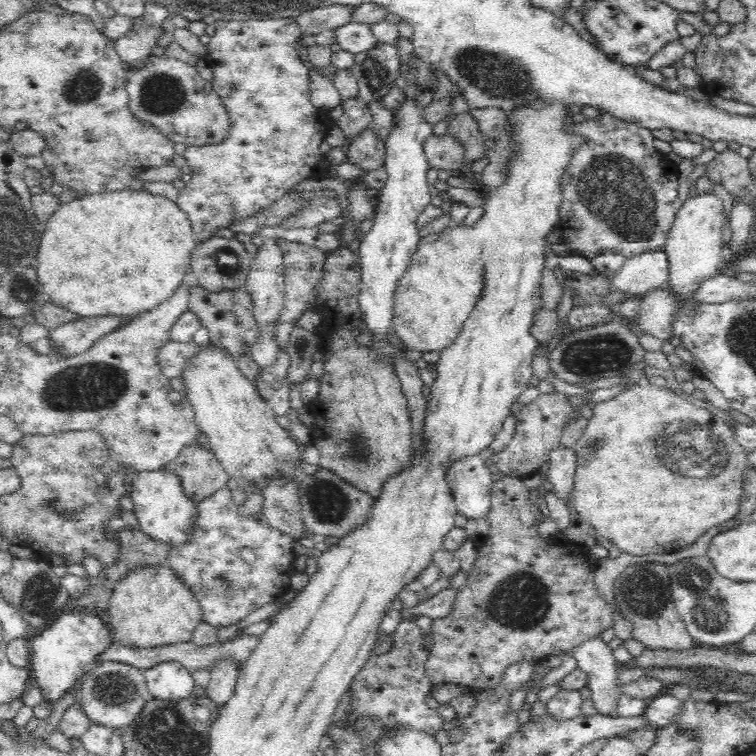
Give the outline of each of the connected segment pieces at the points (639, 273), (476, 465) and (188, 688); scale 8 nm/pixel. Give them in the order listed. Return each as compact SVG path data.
M662 251L643 252L638 256L626 259L610 287L612 291L621 290L636 294L637 298L645 295L650 289L665 286L670 280L670 261Z
M479 455L452 461L445 470L458 513L471 522L488 518L491 508L493 468Z
M178 662L161 663L143 673L151 699L186 700L196 686L192 672Z

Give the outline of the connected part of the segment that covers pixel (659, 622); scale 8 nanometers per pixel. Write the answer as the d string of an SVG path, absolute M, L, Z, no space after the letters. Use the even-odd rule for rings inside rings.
M644 562L626 568L614 584L614 602L620 614L633 624L633 638L646 649L688 651L701 646L690 636L675 607L669 568L666 565Z

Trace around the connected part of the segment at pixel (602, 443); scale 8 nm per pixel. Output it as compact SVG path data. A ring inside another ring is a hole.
M639 381L632 388L628 387L627 389L624 389L619 395L613 397L612 399L599 402L593 408L593 416L590 420L588 420L584 434L572 447L576 453L576 468L573 478L574 488L571 492L575 510L580 514L583 520L586 520L586 522L590 522L590 524L592 524L592 528L594 528L594 530L596 530L600 536L604 536L604 538L612 540L612 542L614 542L614 546L620 548L622 553L634 554L635 556L644 556L650 554L672 554L674 552L678 552L678 550L682 550L684 546L694 544L694 542L700 538L700 536L703 536L703 534L706 535L706 532L708 532L708 530L711 528L715 529L722 523L736 518L737 514L739 513L741 503L740 500L744 490L745 468L749 452L746 451L742 445L738 446L734 436L734 428L724 423L721 417L718 417L718 415L711 413L707 409L696 406L693 403L678 397L676 393L672 392L665 386L657 386L652 385L651 383L645 383L644 381ZM684 421L694 421L695 423L698 423L704 428L707 439L711 441L711 446L702 451L700 456L697 456L698 458L710 459L715 455L716 447L720 452L728 452L728 464L725 465L720 474L706 477L706 482L704 482L704 480L700 480L700 478L686 478L686 476L682 476L682 474L672 474L672 472L670 472L670 470L668 470L668 468L666 468L666 466L660 462L660 458L658 458L658 452L656 452L657 441L654 440L654 438L659 437L662 432L672 427L672 425L677 423L682 425ZM604 466L614 466L614 472L602 472L602 468L604 468Z

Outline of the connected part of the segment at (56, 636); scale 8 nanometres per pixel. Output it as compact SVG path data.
M64 612L57 615L38 636L30 637L31 679L39 685L39 692L47 702L58 702L66 692L74 690L84 670L94 663L114 642L107 619L90 612Z

